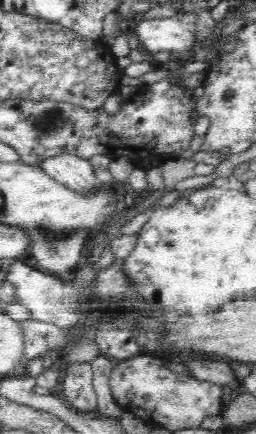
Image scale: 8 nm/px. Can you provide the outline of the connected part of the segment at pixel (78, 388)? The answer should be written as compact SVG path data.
M73 362L64 371L60 392L66 401L81 411L96 410L96 395L91 381L91 364Z

